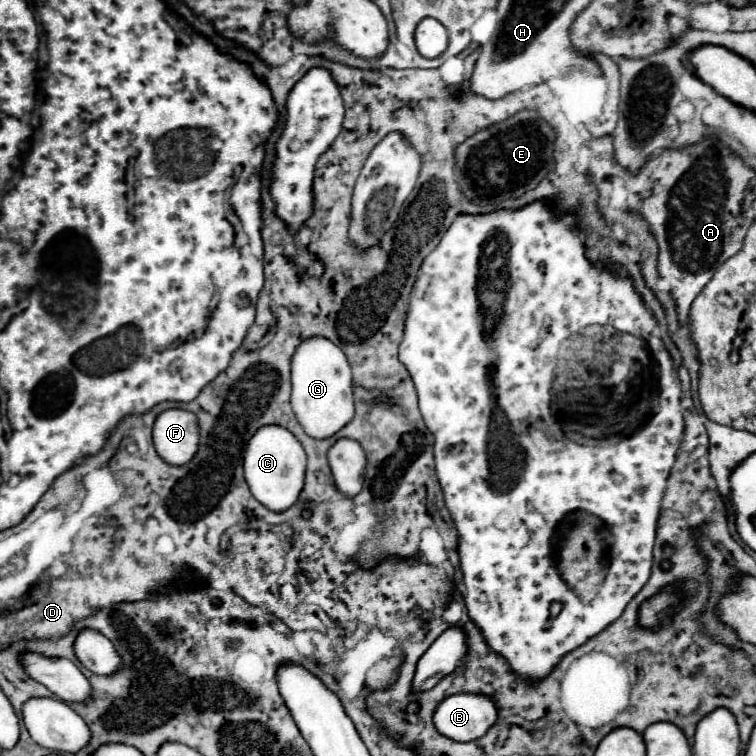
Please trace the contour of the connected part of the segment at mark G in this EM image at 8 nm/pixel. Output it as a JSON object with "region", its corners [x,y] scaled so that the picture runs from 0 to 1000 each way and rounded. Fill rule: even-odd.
{"region":[[[411,447],[393,458],[385,476],[385,537],[406,577],[430,582],[467,556],[467,505],[456,468],[433,447]]]}

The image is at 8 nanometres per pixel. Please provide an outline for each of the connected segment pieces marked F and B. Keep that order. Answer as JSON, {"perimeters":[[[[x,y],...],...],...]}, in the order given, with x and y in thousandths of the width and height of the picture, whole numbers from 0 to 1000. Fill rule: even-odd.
{"perimeters":[[[[237,540],[210,548],[202,563],[202,585],[208,601],[226,616],[253,611],[263,590],[263,561],[258,548]]],[[[599,918],[581,929],[573,958],[581,971],[602,981],[623,981],[649,963],[655,944],[655,934],[634,918]]]]}

